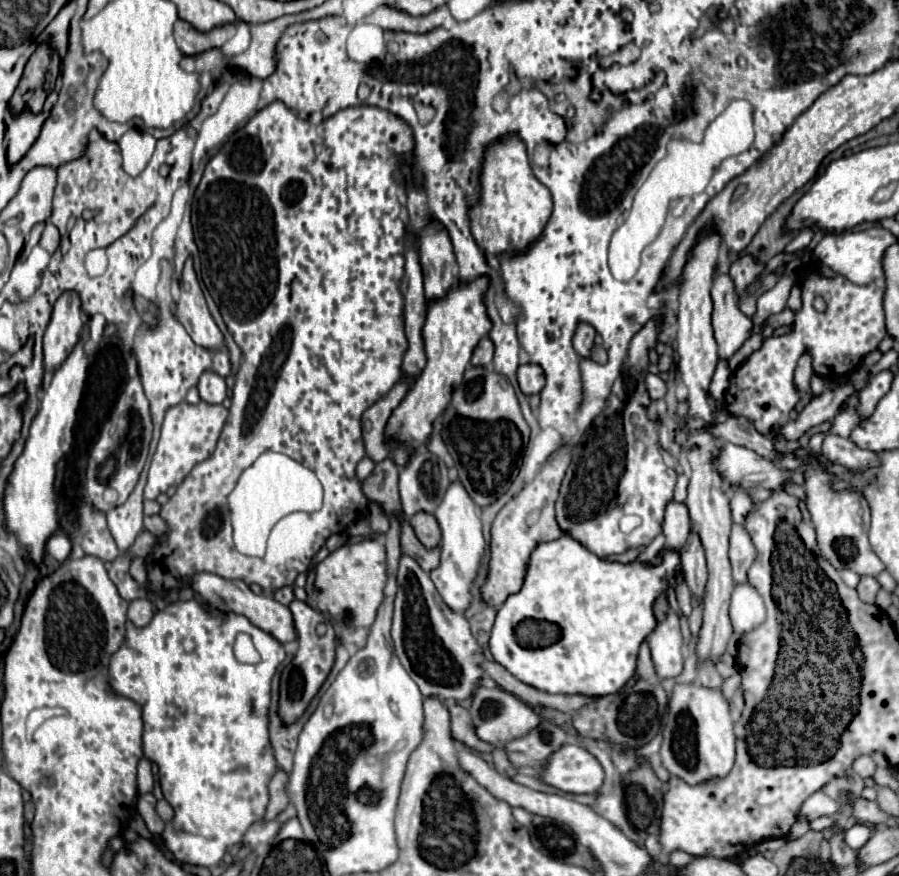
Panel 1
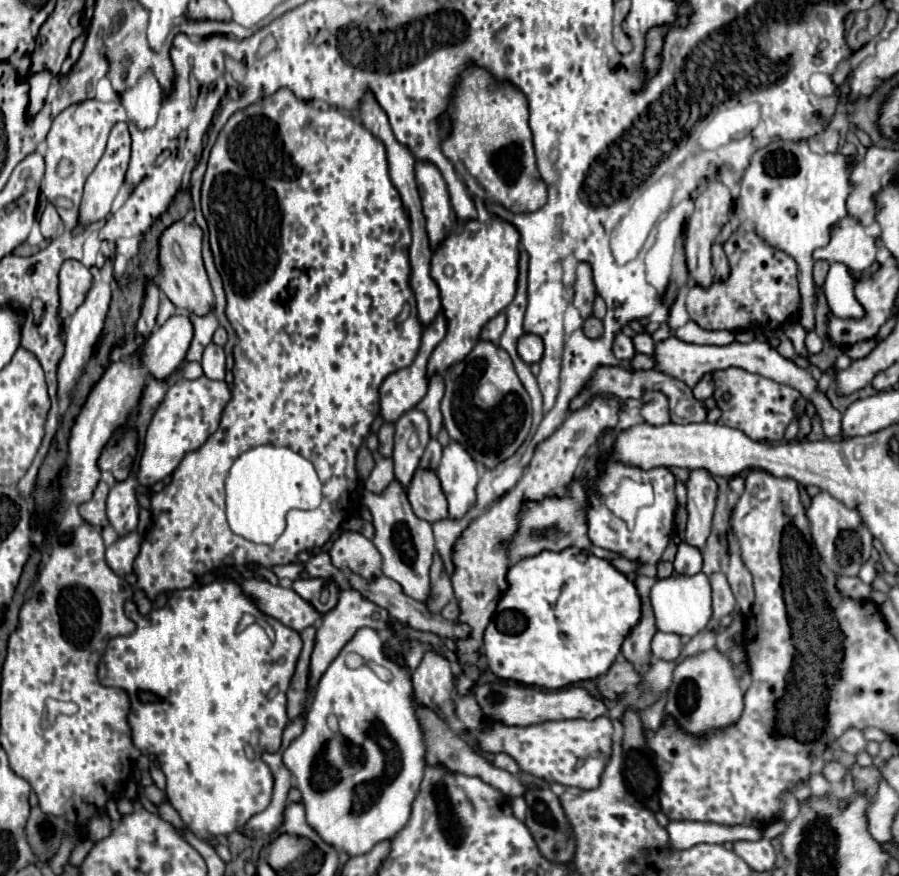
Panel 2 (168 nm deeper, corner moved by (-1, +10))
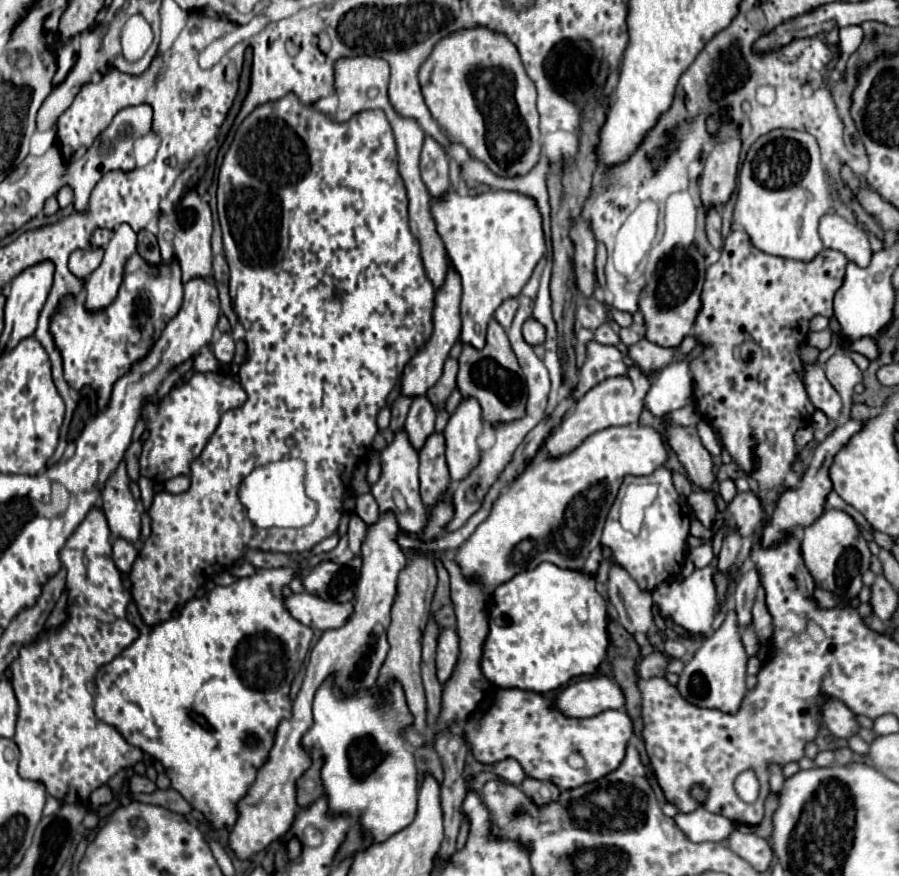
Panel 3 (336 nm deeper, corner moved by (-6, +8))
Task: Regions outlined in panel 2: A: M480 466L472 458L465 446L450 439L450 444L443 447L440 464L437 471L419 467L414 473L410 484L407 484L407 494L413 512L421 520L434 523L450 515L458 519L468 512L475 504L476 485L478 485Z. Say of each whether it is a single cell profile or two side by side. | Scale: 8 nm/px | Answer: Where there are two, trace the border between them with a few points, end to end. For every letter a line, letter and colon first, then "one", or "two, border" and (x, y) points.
A: two, border (437, 471), (441, 489), (447, 502), (448, 514)

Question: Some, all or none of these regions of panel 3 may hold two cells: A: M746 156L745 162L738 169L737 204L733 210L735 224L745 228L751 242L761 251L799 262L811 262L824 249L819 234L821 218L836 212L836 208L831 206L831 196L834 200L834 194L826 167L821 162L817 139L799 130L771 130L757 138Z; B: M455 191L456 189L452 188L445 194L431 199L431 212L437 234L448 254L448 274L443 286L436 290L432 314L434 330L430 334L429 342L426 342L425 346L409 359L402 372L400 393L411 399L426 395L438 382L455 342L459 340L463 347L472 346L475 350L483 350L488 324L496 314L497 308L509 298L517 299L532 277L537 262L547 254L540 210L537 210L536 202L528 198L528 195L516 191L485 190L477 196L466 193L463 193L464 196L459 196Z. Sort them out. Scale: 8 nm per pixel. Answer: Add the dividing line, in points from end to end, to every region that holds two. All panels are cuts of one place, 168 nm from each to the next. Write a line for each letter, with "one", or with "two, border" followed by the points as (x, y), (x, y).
A: one
B: two, border (449, 261), (459, 278), (461, 286), (459, 303), (461, 326), (458, 339)

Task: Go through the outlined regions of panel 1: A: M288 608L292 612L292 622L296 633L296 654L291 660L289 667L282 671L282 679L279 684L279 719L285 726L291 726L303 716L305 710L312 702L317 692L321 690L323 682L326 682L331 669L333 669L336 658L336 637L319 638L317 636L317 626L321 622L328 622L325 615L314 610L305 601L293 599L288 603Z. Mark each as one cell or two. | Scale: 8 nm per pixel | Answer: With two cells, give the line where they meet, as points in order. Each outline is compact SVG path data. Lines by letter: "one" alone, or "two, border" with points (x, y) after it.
A: one

